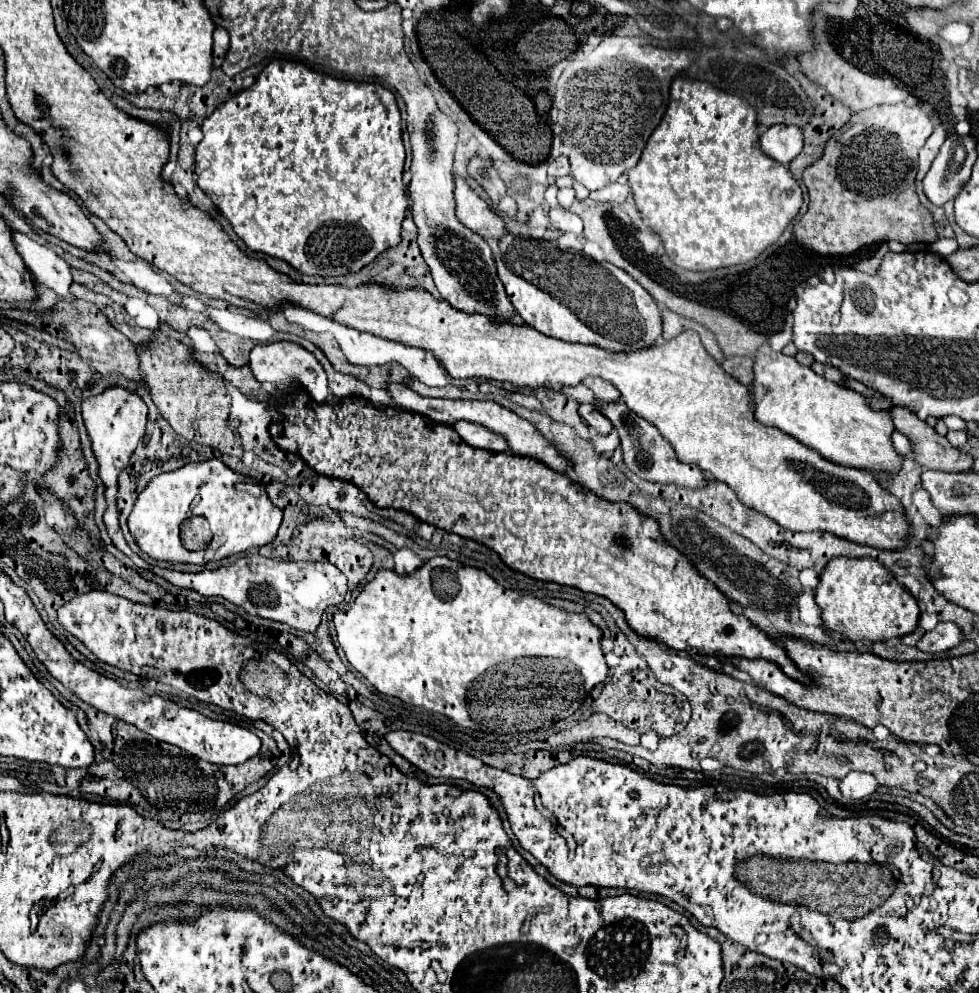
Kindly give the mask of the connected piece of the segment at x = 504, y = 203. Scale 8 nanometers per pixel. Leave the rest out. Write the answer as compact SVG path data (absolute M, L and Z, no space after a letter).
M472 156L468 160L468 174L486 190L486 194L490 196L492 204L496 206L496 210L500 214L506 214L510 218L516 216L516 202L512 198L508 200L506 186L490 160L480 158L480 156Z

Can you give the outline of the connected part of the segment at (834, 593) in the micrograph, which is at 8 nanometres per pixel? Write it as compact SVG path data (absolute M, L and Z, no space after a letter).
M832 558L820 574L816 602L822 608L824 626L830 632L840 632L850 640L886 642L896 636L906 636L918 628L920 606L916 598L876 560Z

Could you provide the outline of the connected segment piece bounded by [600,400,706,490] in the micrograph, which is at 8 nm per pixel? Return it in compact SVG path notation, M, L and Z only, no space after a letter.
M622 400L606 404L606 406L600 406L600 410L612 422L612 426L618 430L620 446L622 446L622 454L624 454L624 464L636 476L640 476L644 480L650 480L650 482L658 482L658 484L676 484L676 486L688 488L688 490L696 490L696 488L704 488L706 486L704 470L700 470L700 466L696 466L696 464L680 462L676 458L676 454L674 454L674 448L656 430L656 426L652 426L644 418L632 414Z

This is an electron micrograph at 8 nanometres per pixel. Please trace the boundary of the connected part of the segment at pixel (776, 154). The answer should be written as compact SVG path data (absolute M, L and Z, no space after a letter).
M772 126L760 138L760 148L770 158L788 166L804 148L804 134L796 126Z

